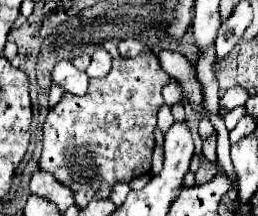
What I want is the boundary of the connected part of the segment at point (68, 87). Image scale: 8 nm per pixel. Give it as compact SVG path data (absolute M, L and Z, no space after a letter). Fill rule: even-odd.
M59 61L59 63L53 67L51 81L57 83L57 85L61 85L67 93L83 95L83 93L87 93L89 77L87 77L85 71L79 71L71 61Z

